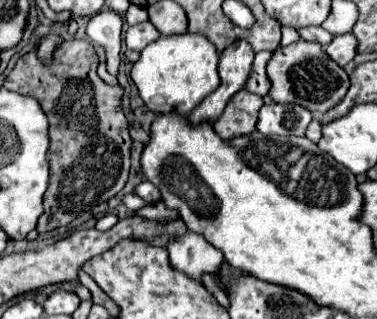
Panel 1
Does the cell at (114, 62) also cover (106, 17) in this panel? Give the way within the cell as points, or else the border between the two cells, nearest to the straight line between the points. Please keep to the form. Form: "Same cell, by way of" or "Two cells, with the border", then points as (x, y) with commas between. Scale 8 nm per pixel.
Same cell, by way of (115, 40)

